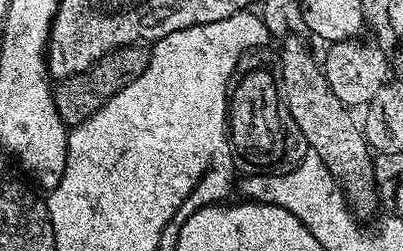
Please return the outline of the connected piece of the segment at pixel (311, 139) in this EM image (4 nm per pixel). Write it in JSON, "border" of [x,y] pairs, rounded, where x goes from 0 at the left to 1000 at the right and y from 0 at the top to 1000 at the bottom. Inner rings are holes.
{"border":[[[712,139],[697,159],[700,203],[687,207],[695,259],[695,367],[705,438],[725,482],[742,502],[744,526],[762,554],[767,598],[814,657],[814,689],[844,737],[859,777],[868,837],[891,876],[940,837],[938,757],[928,717],[928,618],[908,562],[906,518],[878,478],[881,446],[824,371],[809,319],[806,279],[779,239],[762,159],[744,139]]]}

